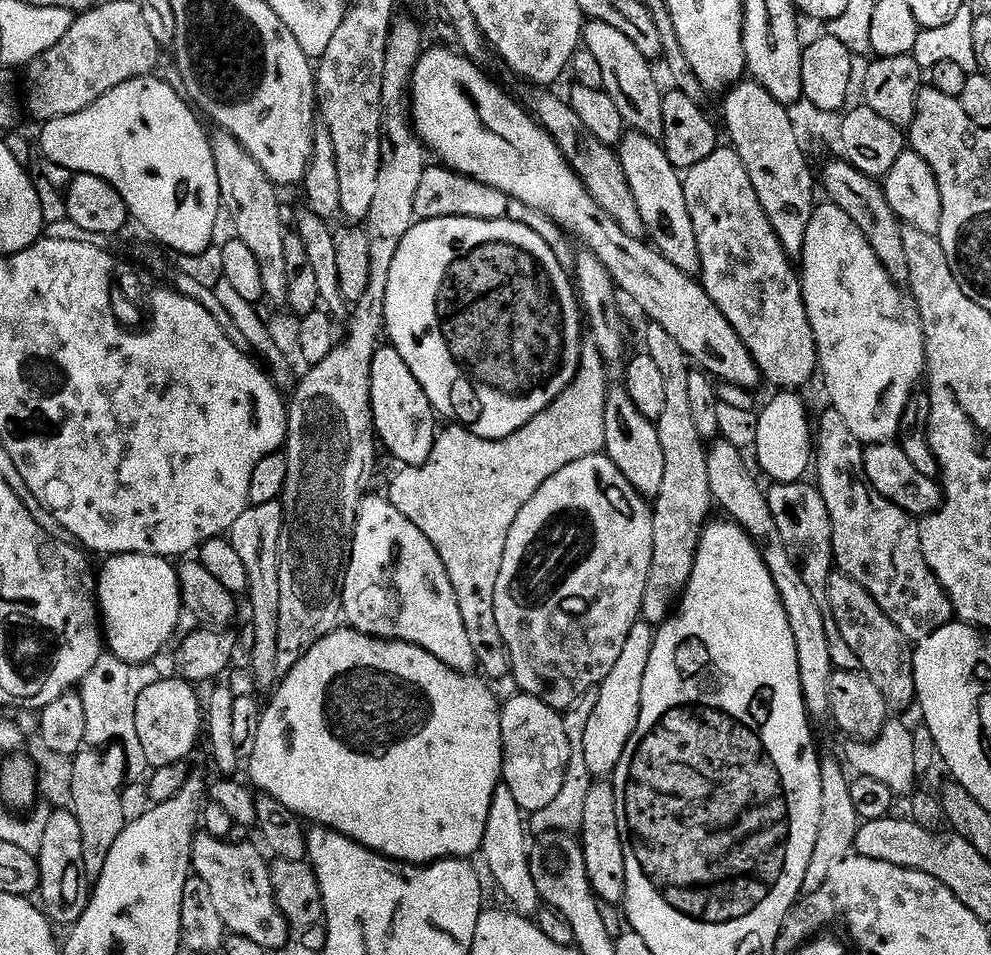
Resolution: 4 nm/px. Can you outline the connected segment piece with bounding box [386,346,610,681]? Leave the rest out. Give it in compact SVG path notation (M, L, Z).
M594 346L585 347L580 354L580 365L576 371L576 376L565 386L562 390L562 394L558 394L558 398L554 398L538 414L534 414L534 418L530 418L530 422L518 426L518 430L514 430L510 434L506 434L497 440L475 436L475 434L468 431L467 428L455 422L449 423L449 428L441 427L439 431L437 431L436 441L433 442L432 449L427 458L425 458L421 464L410 464L401 467L399 469L401 472L389 482L388 489L386 489L388 501L402 514L406 514L406 518L410 518L410 522L414 522L414 526L418 526L418 530L422 530L422 534L426 534L426 538L430 538L430 542L438 550L438 554L446 566L446 572L450 578L450 582L456 591L458 610L462 614L466 632L470 634L470 642L476 651L479 671L483 673L489 681L500 680L503 676L507 677L510 672L508 666L508 651L502 642L502 634L498 634L498 622L494 622L494 582L498 582L498 566L502 566L502 550L506 550L506 534L510 534L510 522L514 522L514 518L518 514L518 510L522 510L526 498L530 498L530 494L534 494L534 490L538 490L538 486L540 486L546 478L550 478L550 474L554 474L554 470L562 470L562 466L566 466L566 462L574 462L574 458L586 458L590 454L594 454L603 449L604 411L606 410L607 394L610 387L608 372L604 367L606 367L606 361L604 357L601 356L600 351Z

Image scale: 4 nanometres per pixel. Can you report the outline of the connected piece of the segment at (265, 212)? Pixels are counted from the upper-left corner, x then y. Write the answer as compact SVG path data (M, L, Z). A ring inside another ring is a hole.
M219 130L211 133L214 174L218 174L218 190L223 211L232 219L235 239L246 242L258 261L262 273L262 290L265 297L280 306L287 305L287 282L283 238L286 227L280 221L280 200L276 197L277 185L265 174L262 166L254 162L251 154L244 149L229 132Z

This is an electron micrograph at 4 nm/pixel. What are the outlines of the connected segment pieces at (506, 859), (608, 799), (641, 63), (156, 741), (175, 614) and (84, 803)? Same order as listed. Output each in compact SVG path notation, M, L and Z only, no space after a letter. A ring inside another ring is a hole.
M503 782L497 784L496 793L492 795L490 814L486 816L486 830L482 834L480 852L488 863L488 872L496 879L501 894L509 900L507 903L521 916L531 917L532 911L538 906L541 907L542 901L530 874L530 840L524 837L524 820L525 813L521 812L518 802L514 802L514 794L510 794Z
M604 778L591 781L582 802L582 818L578 822L578 839L584 851L586 874L592 883L592 891L605 905L619 905L624 899L626 882L626 858L624 843L618 830L618 810L614 806L614 790L611 783Z
M585 19L582 29L582 44L583 47L588 48L591 54L594 54L595 61L598 62L599 69L602 70L602 88L614 100L614 104L618 108L618 113L624 119L625 125L629 129L653 138L663 137L662 88L656 85L656 76L652 73L651 66L648 65L651 64L649 57L644 56L642 50L638 50L638 46L634 46L634 42L630 42L630 38L626 38L626 34L620 33L616 27L610 26L607 22L598 22L597 20Z
M162 676L138 694L134 724L149 767L170 765L189 755L204 722L202 702L200 698L198 700L195 690L190 682L180 676Z
M117 552L109 555L108 560L95 573L96 603L98 615L102 621L102 636L106 641L107 651L131 664L143 664L151 661L152 656L160 652L160 647L173 638L176 623L182 609L180 598L180 580L171 559L137 552Z
M84 746L71 757L73 773L70 774L71 812L78 820L82 834L82 866L86 866L89 881L95 882L102 874L102 862L114 846L114 838L125 826L122 814L120 790L126 783L124 758L119 751L105 750L100 746Z

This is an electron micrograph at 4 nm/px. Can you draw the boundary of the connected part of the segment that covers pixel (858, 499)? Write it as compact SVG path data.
M830 406L825 407L825 412L820 416L820 430L816 430L814 434L814 472L815 468L814 483L819 488L830 514L832 559L835 567L865 588L870 598L878 602L886 618L890 618L890 622L894 622L894 626L898 626L898 630L902 630L902 634L909 641L926 638L926 634L938 630L938 626L949 623L954 616L952 600L944 592L922 554L922 546L918 542L919 523L868 485L864 478L862 441L850 434L850 426L846 426L842 414L838 414L838 410Z

